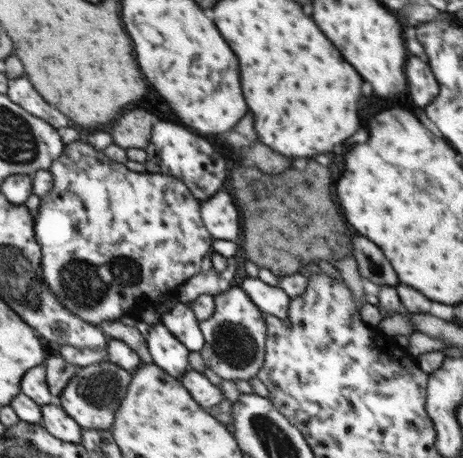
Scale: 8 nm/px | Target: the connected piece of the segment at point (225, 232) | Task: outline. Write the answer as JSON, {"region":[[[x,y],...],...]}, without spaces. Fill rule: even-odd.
{"region":[[[220,190],[201,203],[200,216],[211,238],[236,241],[238,239],[238,213],[232,194]]]}

